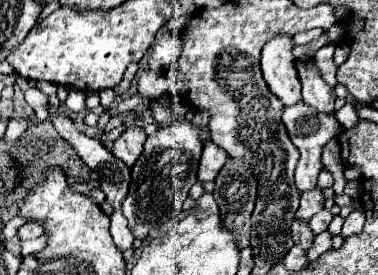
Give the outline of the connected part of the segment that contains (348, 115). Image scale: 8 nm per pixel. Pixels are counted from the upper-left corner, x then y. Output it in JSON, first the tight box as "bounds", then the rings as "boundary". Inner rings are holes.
{"bounds":[335,102,359,128],"boundary":[[[347,102],[341,110],[337,110],[335,116],[337,116],[337,120],[341,122],[341,126],[345,126],[345,128],[353,128],[353,126],[357,126],[357,122],[359,122],[359,116],[357,116],[355,108],[353,108],[349,102]]]}

